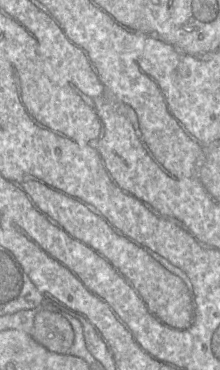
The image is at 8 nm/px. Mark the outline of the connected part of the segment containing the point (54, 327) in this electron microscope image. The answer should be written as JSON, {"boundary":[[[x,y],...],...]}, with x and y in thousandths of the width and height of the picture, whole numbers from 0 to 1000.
{"boundary":[[[227,841],[164,849],[136,908],[259,957],[305,957],[336,924],[336,895],[318,873],[277,851]]]}

